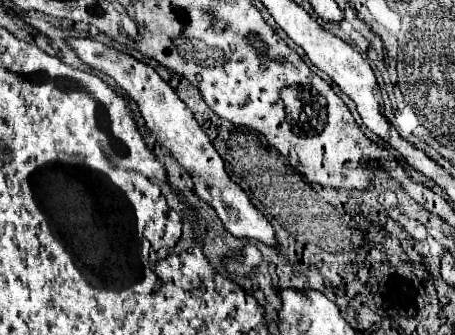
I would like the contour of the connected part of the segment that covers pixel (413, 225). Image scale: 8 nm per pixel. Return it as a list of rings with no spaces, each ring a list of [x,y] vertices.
[[[408,219],[404,221],[404,229],[408,231],[408,235],[414,239],[414,241],[424,241],[426,239],[426,227],[416,221],[416,219]]]

